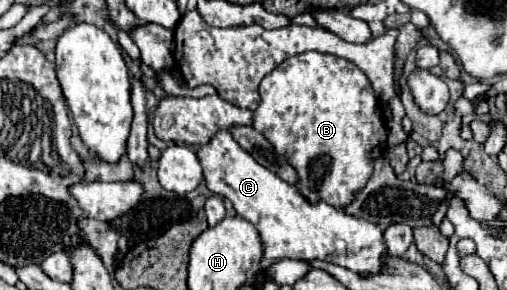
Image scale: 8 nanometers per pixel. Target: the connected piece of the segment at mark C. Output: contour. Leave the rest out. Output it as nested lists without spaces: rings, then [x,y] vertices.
[[[218,130],[210,142],[196,150],[196,156],[204,168],[204,182],[212,194],[224,196],[232,202],[236,214],[248,220],[260,234],[264,242],[264,262],[274,262],[282,258],[292,260],[326,260],[358,274],[376,274],[382,254],[386,254],[386,244],[382,232],[376,224],[350,214],[342,214],[326,202],[310,204],[300,192],[278,178],[274,172],[266,170],[238,142],[234,142],[228,130]]]

